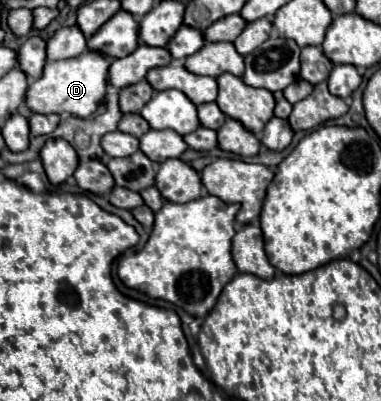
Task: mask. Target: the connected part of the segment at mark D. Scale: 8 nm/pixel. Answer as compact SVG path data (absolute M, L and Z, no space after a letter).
M84 51L74 59L62 59L54 63L46 63L44 75L30 83L26 93L26 105L34 113L70 113L76 117L90 117L98 105L102 103L108 89L108 67L110 59L100 51Z

